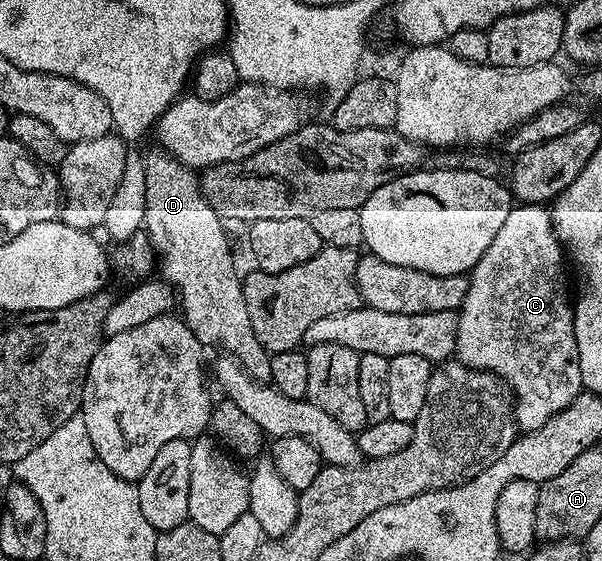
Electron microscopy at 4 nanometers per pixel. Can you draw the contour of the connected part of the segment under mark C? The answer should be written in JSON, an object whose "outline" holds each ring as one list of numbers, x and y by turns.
{"outline":[[542,204,515,205,508,212,508,220,504,220,500,232,496,232,496,240,488,244,488,252,484,252,469,271,468,292,461,310,457,311,458,331,454,345,457,361,471,370,495,374,506,383,514,403,514,420,522,432,539,430,548,424,584,390,576,352,572,286,566,283,566,266,564,247,554,231,551,211]]}

